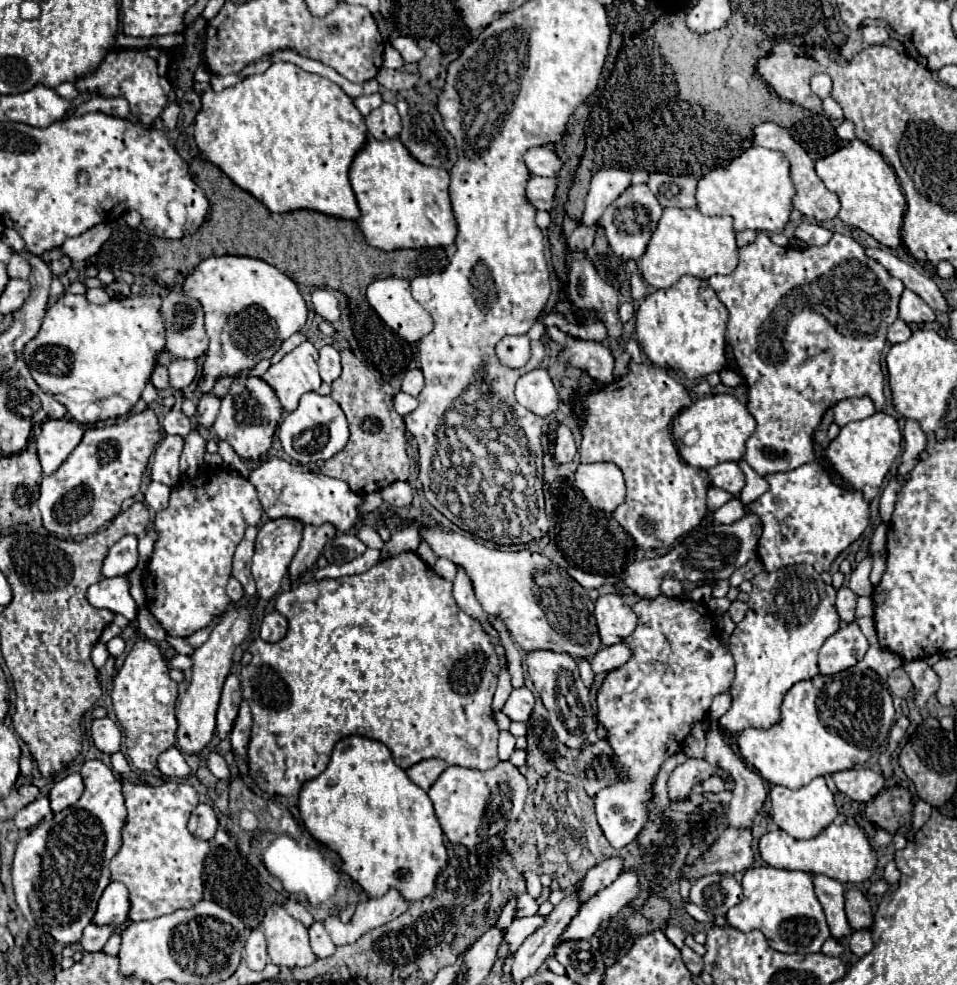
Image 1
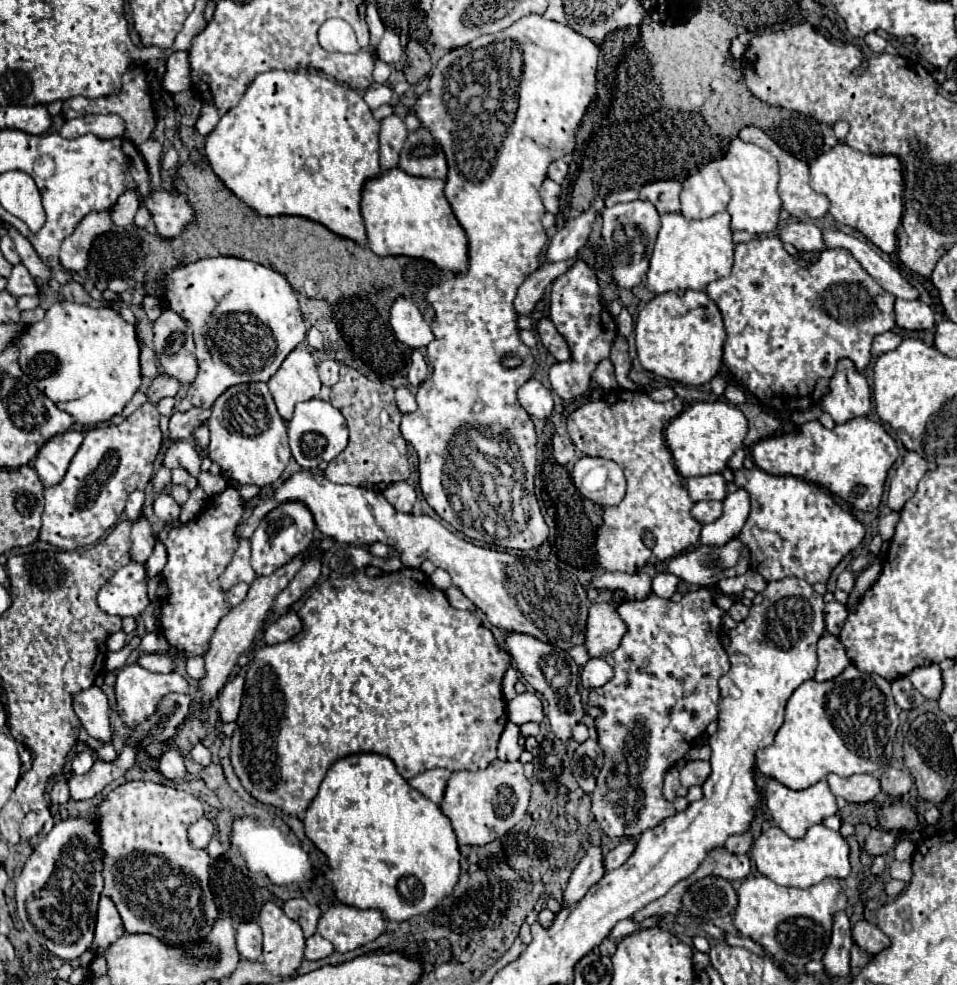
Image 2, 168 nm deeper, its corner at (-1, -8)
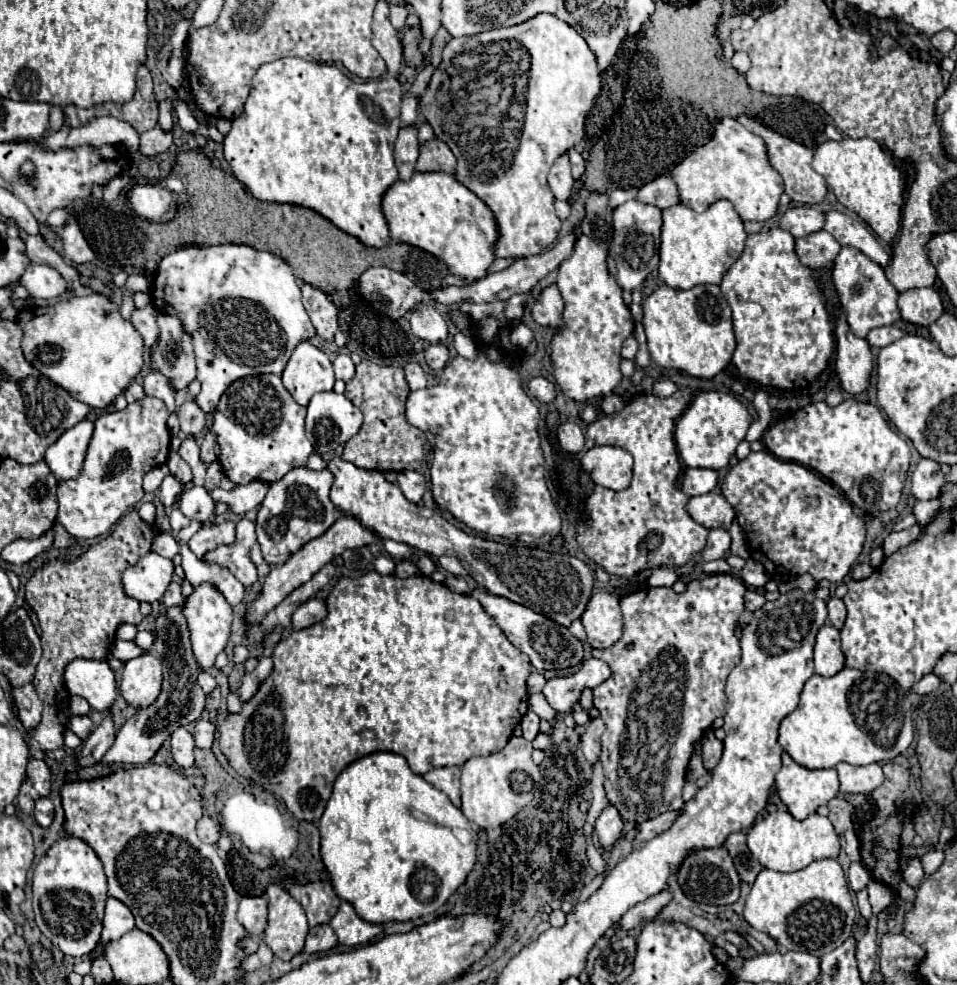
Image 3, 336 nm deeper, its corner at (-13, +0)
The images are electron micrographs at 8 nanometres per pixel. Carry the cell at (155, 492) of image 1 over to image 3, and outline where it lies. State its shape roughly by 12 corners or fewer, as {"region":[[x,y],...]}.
{"region":[[192,487],[178,509],[188,519],[210,525],[216,503],[204,487]]}

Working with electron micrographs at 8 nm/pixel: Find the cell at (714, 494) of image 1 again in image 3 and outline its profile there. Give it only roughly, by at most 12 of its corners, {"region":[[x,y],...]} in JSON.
{"region":[[718,491],[690,497],[686,511],[706,529],[728,531],[732,505]]}

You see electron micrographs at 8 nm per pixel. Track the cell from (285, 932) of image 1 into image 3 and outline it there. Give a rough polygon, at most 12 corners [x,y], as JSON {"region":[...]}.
{"region":[[282,885],[266,887],[264,941],[290,961],[308,935],[306,913]]}

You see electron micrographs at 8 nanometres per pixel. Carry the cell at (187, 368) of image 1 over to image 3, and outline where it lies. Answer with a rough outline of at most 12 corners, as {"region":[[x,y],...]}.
{"region":[[150,369],[142,379],[146,395],[162,399],[174,413],[174,393],[168,377]]}

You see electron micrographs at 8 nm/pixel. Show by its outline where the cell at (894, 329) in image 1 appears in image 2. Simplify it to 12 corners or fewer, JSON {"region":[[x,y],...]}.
{"region":[[894,331],[874,337],[872,353],[896,349],[902,337]]}

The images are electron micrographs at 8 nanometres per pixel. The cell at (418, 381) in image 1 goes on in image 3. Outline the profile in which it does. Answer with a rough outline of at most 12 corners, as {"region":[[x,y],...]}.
{"region":[[444,343],[424,349],[426,363],[434,371],[444,369],[450,349]]}

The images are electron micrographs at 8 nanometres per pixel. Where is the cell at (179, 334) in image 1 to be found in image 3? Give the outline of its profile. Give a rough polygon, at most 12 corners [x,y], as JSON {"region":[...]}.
{"region":[[158,315],[152,365],[174,391],[196,377],[192,339],[182,321]]}

